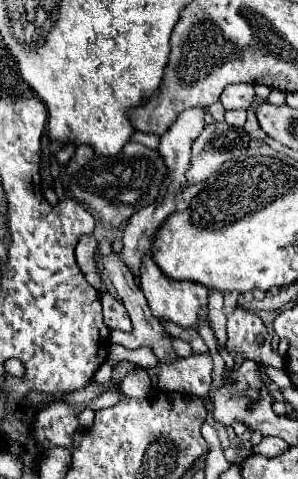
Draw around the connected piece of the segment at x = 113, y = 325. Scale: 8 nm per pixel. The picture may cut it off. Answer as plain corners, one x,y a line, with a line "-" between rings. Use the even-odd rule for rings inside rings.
110,293
102,295
102,307
104,307
104,319
110,329
120,329
126,333
132,333
132,321
126,313
126,307
120,303
120,299
112,297

